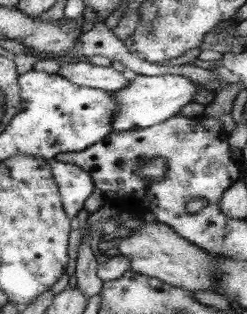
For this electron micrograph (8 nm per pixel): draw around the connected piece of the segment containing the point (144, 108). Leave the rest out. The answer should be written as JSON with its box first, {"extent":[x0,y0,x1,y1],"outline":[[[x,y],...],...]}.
{"extent":[112,74,219,131],"outline":[[[162,74],[155,78],[139,78],[130,81],[126,88],[112,92],[115,101],[119,102],[117,116],[113,118],[113,131],[145,129],[168,121],[169,118],[178,115],[184,106],[195,102],[199,92],[203,92],[203,90],[209,90],[211,94],[216,94],[219,84],[199,85],[193,80],[176,74]]]}

